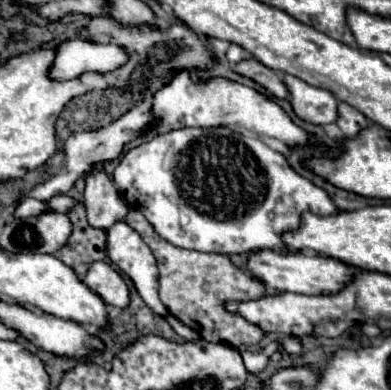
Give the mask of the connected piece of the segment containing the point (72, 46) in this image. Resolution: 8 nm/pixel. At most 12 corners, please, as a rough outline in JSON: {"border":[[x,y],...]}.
{"border":[[81,38],[57,46],[51,78],[109,72],[127,62],[115,44]]}

